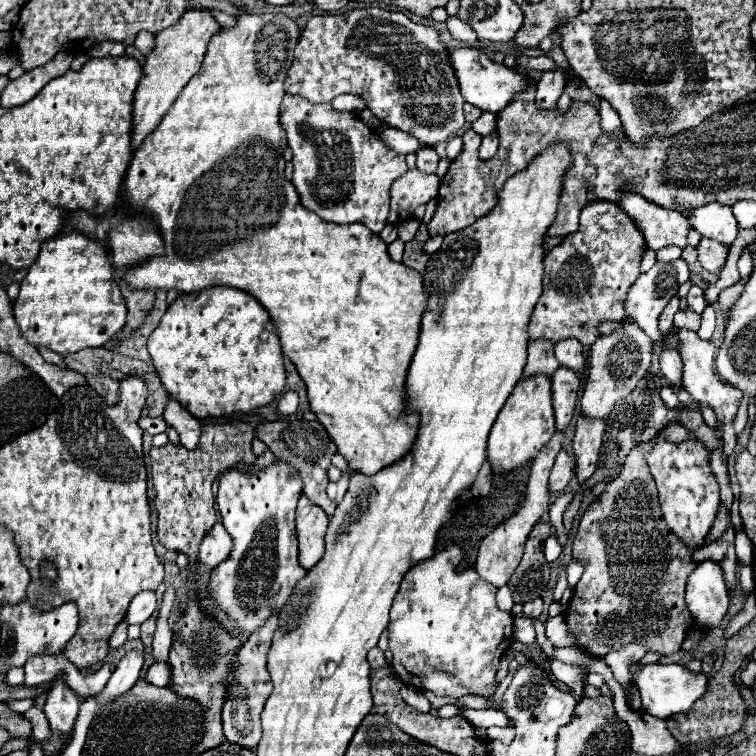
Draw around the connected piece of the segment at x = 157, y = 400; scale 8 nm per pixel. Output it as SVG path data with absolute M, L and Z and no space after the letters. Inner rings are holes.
M85 348L85 350L81 350L81 352L75 352L75 354L65 356L63 362L65 362L67 368L71 368L71 370L83 374L83 376L87 378L89 386L95 388L99 396L113 396L113 394L117 394L119 382L125 380L125 378L131 376L131 374L141 376L141 378L145 380L147 392L149 392L147 404L145 404L145 410L143 410L143 416L161 416L163 410L165 410L165 400L167 400L169 394L167 394L167 390L163 388L163 384L161 384L161 380L159 380L159 376L157 376L157 372L155 372L155 368L153 368L151 362L127 358L127 356L123 356L121 352L117 352L117 350L105 350L105 348Z

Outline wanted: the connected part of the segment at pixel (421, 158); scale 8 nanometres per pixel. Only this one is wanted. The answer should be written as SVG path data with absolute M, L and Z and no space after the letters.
M423 148L421 152L417 152L417 170L427 172L427 174L435 174L437 162L439 162L439 156L433 148Z

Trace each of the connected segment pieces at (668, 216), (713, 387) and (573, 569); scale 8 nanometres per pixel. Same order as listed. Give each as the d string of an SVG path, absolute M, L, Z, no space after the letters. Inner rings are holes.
M625 194L621 198L621 208L641 230L647 248L659 250L665 246L687 246L687 236L693 226L689 220L685 220L683 214L657 208L651 202L645 202L643 196L635 194Z
M675 328L675 334L677 334L677 342L679 342L677 352L679 352L681 362L683 362L681 386L693 396L693 400L697 400L701 404L707 404L717 412L717 418L719 418L719 424L721 424L721 430L723 430L723 454L733 454L733 450L737 446L737 436L735 436L735 430L733 430L733 416L739 408L743 392L733 388L733 386L727 386L719 376L715 376L715 370L713 370L715 346L713 346L713 342L703 342L697 336L697 332L691 332L687 328Z
M573 558L569 562L569 566L567 566L567 578L569 578L569 588L575 588L577 580L581 578L581 564L579 564L579 560Z

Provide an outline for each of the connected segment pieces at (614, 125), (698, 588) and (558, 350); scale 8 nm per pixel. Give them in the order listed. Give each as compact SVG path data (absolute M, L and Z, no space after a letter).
M601 100L601 104L599 104L599 114L601 114L601 128L605 128L605 132L617 132L617 130L623 128L617 112L611 108L609 102Z
M703 560L687 580L687 608L701 628L715 628L727 608L729 596L719 562Z
M569 338L569 340L561 340L559 344L555 344L555 356L561 362L561 366L571 368L575 372L583 370L585 366L585 358L583 358L583 346L577 338Z

